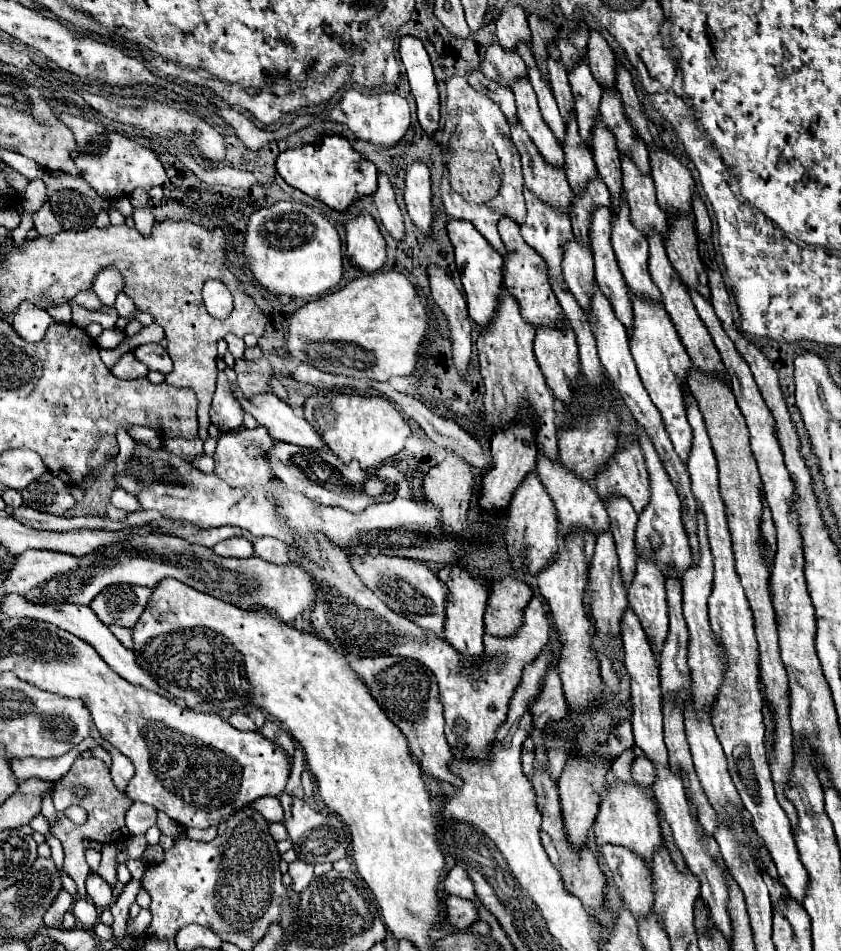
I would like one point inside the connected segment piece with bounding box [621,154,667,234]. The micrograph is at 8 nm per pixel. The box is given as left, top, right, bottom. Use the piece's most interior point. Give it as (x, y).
(640, 191)

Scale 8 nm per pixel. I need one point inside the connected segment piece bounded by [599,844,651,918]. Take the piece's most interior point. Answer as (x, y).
(631, 876)

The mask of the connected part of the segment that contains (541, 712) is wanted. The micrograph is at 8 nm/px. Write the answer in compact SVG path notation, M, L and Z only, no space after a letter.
M549 668L547 680L543 684L543 694L531 706L531 714L533 714L533 722L535 722L535 732L543 730L547 726L549 718L561 720L561 718L569 716L569 712L571 712L571 708L567 706L567 698L563 694L561 678L559 678L555 668Z

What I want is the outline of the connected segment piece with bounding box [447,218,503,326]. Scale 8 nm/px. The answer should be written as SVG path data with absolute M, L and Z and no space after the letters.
M451 218L447 222L447 232L449 232L449 240L455 248L455 262L457 262L457 272L461 276L463 282L463 290L467 296L467 306L469 306L469 316L479 324L479 326L487 326L497 310L497 300L501 296L501 288L503 288L503 256L499 252L495 252L495 248L465 220L455 220Z

